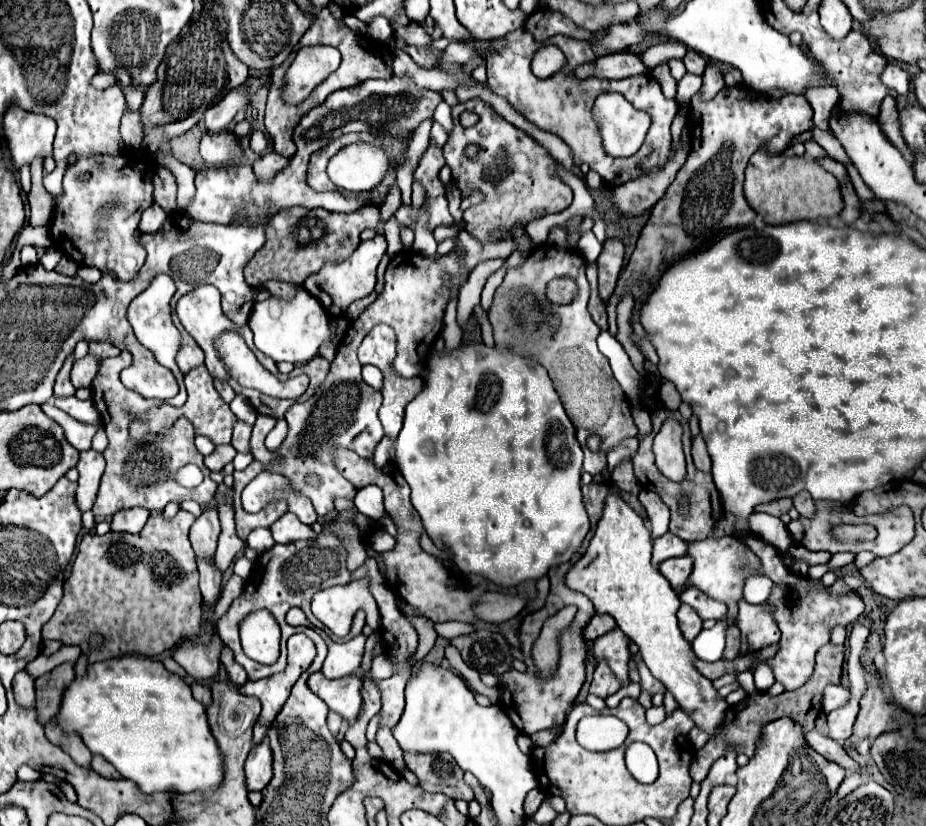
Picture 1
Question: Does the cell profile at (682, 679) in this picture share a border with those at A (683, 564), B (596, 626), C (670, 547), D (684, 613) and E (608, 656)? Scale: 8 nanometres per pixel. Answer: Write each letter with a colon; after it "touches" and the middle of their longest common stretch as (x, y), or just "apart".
A: touches (666, 579)
B: touches (609, 615)
C: touches (651, 555)
D: touches (679, 627)
E: touches (624, 633)

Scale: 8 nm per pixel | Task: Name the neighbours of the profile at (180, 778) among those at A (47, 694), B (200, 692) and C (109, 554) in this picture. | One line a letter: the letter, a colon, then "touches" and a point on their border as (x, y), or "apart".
A: touches (63, 695)
B: touches (193, 695)
C: touches (124, 655)

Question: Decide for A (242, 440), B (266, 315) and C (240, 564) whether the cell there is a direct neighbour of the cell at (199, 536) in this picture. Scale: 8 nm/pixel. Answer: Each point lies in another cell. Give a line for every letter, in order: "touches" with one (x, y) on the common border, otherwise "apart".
A: apart
B: apart
C: apart

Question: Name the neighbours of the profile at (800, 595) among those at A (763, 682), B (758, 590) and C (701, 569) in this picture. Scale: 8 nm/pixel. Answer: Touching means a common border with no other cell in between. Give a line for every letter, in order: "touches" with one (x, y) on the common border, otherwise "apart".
A: touches (770, 669)
B: touches (772, 583)
C: touches (758, 559)

